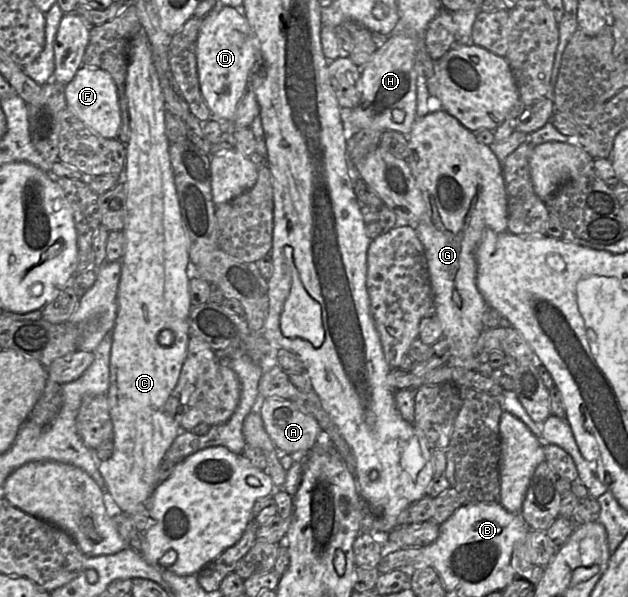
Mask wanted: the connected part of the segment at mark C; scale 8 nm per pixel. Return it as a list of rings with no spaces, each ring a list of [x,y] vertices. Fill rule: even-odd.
[[[143,27],[129,44],[125,95],[130,116],[130,139],[126,144],[126,163],[122,177],[127,195],[127,214],[123,229],[126,248],[121,259],[118,310],[113,329],[110,386],[107,393],[114,430],[114,452],[111,458],[100,461],[99,471],[105,481],[107,493],[123,513],[130,514],[138,504],[145,504],[152,497],[158,485],[160,464],[178,435],[180,425],[166,412],[166,402],[178,384],[188,354],[191,336],[189,314],[192,308],[189,281],[193,277],[188,269],[189,240],[174,182],[170,142],[166,135],[165,100],[151,46]],[[163,330],[173,333],[172,345],[165,346],[160,342],[159,335]]]

